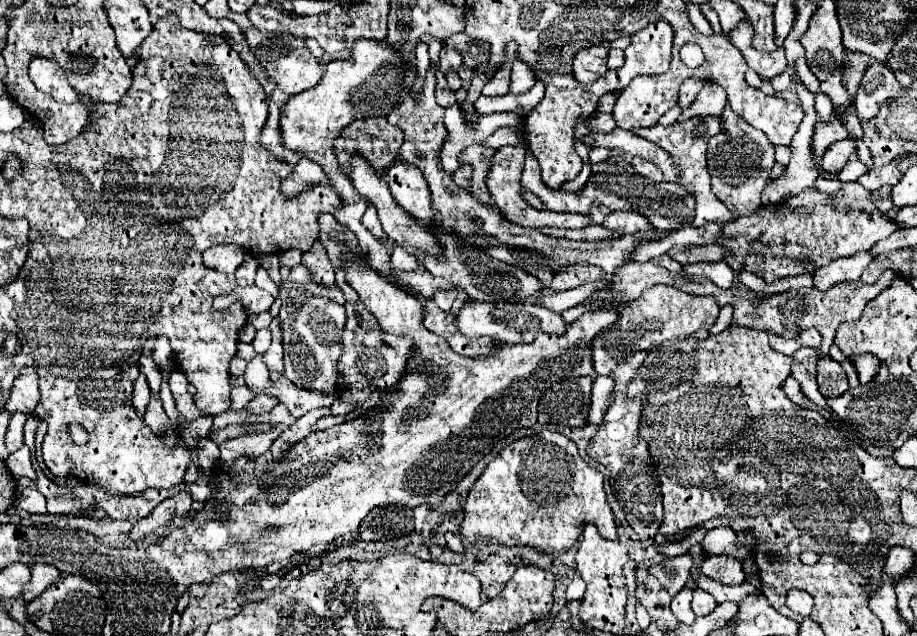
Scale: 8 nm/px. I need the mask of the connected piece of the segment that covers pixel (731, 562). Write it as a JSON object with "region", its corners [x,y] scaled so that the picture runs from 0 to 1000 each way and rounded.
{"region":[[[775,874],[764,887],[764,899],[786,918],[808,918],[812,912],[808,882],[799,874]]]}

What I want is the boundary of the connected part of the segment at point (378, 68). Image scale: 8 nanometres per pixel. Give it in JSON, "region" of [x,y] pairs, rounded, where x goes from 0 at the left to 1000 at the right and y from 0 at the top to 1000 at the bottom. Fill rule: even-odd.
{"region":[[[389,66],[385,72],[385,85],[381,94],[363,94],[354,107],[354,119],[350,129],[328,148],[317,151],[306,167],[306,189],[304,204],[309,214],[309,230],[330,242],[333,248],[346,255],[352,270],[357,274],[357,289],[370,305],[372,327],[365,330],[365,346],[374,355],[378,355],[391,377],[391,387],[400,393],[402,415],[409,415],[409,421],[415,431],[426,428],[424,406],[426,396],[413,384],[411,374],[407,374],[396,355],[394,343],[400,330],[400,314],[389,305],[387,292],[383,289],[376,274],[370,274],[368,267],[368,248],[363,248],[363,223],[368,220],[370,204],[381,198],[389,186],[413,186],[422,182],[426,170],[435,160],[437,151],[437,94],[429,79],[424,79],[422,66]]]}

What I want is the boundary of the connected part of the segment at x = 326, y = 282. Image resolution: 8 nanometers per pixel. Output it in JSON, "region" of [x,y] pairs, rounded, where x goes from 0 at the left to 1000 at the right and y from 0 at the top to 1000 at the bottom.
{"region":[[[344,381],[341,390],[330,399],[330,415],[339,425],[344,443],[348,443],[352,450],[363,450],[365,447],[365,431],[363,431],[361,409],[359,409],[354,390],[348,381]]]}

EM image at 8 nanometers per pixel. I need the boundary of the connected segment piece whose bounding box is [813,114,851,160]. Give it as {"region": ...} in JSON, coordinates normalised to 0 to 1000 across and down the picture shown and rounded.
{"region":[[[908,179],[906,192],[891,192],[889,214],[887,214],[887,248],[895,252],[895,242],[902,236],[904,226],[928,217],[921,198],[915,192],[915,186]]]}

